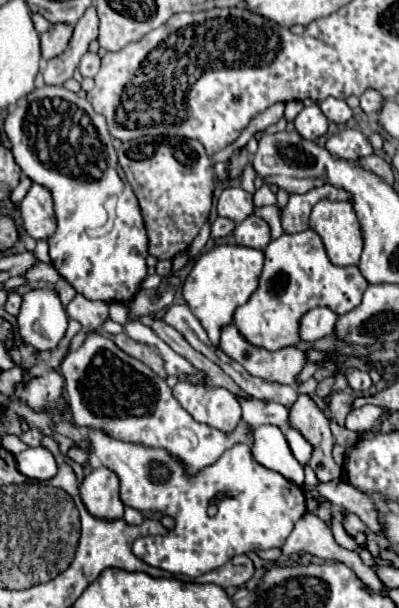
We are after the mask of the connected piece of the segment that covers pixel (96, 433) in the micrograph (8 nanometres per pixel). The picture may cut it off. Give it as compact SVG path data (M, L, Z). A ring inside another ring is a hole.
M88 429L88 441L92 445L92 455L104 467L110 467L120 477L120 497L124 505L130 505L138 511L158 511L174 519L174 529L170 529L166 535L140 537L132 545L132 551L136 553L136 557L142 557L148 565L160 567L174 575L198 577L212 569L218 569L220 565L230 561L234 555L282 547L286 537L292 533L294 523L306 513L306 497L302 489L296 483L282 477L280 473L256 463L248 443L238 443L230 447L220 455L216 463L200 469L200 473L188 475L184 463L176 461L176 457L172 457L170 453L164 453L164 449L148 449L146 445L120 441L120 439L108 437L108 433L104 433L102 429ZM150 467L156 467L156 479L152 477ZM212 499L216 501L216 509L218 509L214 517L208 515L208 503Z

